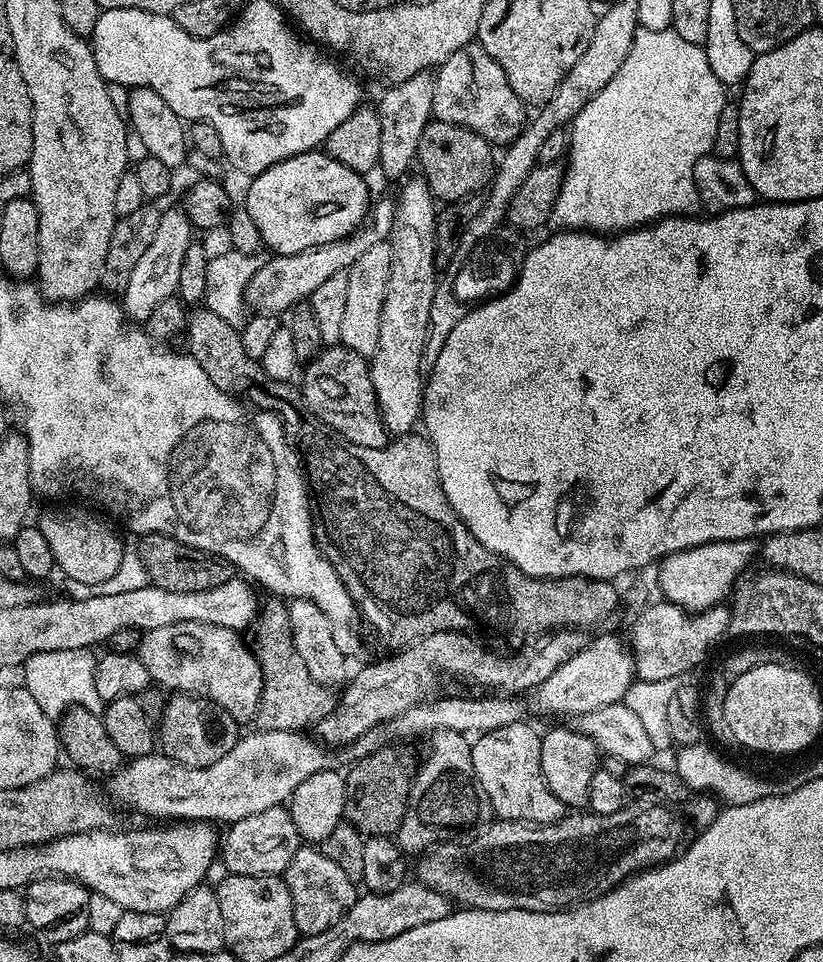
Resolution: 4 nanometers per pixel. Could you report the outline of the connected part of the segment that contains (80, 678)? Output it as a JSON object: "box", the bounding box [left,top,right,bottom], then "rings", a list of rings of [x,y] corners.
{"box":[22,648,104,720],"rings":[[[87,648],[46,651],[32,655],[22,666],[22,684],[46,716],[53,720],[59,719],[71,707],[88,709],[97,714],[103,711],[104,702],[98,697],[97,687],[94,685],[97,657],[93,654]]]}

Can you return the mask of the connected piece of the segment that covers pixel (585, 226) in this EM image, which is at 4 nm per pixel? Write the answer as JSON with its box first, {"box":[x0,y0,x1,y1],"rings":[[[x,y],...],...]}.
{"box":[550,27,726,234],"rings":[[[637,27],[636,37],[632,43],[630,54],[622,62],[621,68],[598,94],[594,94],[581,112],[572,119],[570,123],[570,155],[568,160],[568,173],[565,171],[562,176],[560,193],[552,201],[552,210],[550,213],[551,223],[560,230],[583,230],[589,234],[595,232],[614,232],[614,234],[625,233],[631,229],[647,226],[655,221],[662,220],[666,216],[691,217],[695,208],[701,207],[698,198],[698,190],[694,182],[694,166],[703,158],[712,152],[712,143],[714,142],[714,130],[718,130],[718,118],[722,114],[726,103],[725,85],[714,78],[710,70],[710,62],[706,58],[703,47],[694,42],[686,42],[678,33],[673,32],[671,28],[666,30],[646,30]]]}

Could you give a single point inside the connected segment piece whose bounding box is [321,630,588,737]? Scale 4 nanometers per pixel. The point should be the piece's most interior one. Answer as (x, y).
(378, 692)

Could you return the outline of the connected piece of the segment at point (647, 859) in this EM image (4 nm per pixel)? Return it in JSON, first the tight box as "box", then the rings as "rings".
{"box":[415,802,680,912],"rings":[[[632,802],[614,814],[598,814],[591,810],[584,810],[579,814],[565,814],[561,820],[557,820],[554,824],[530,825],[523,821],[499,819],[489,825],[485,825],[483,828],[477,829],[471,835],[473,836],[472,838],[467,837],[463,842],[460,842],[465,842],[464,844],[460,844],[454,838],[434,844],[431,849],[419,857],[420,862],[416,868],[417,876],[415,877],[419,883],[425,884],[425,886],[430,888],[435,888],[435,890],[445,895],[451,901],[455,903],[458,901],[458,904],[463,907],[496,910],[524,909],[531,912],[561,911],[566,908],[585,904],[588,900],[596,900],[600,896],[606,895],[610,890],[617,888],[619,884],[623,884],[628,877],[635,876],[637,872],[642,872],[646,868],[654,868],[661,864],[667,864],[669,860],[673,859],[678,852],[676,843],[679,842],[680,836],[676,833],[676,816],[672,812],[675,811],[668,806],[657,806],[651,802]]]}

